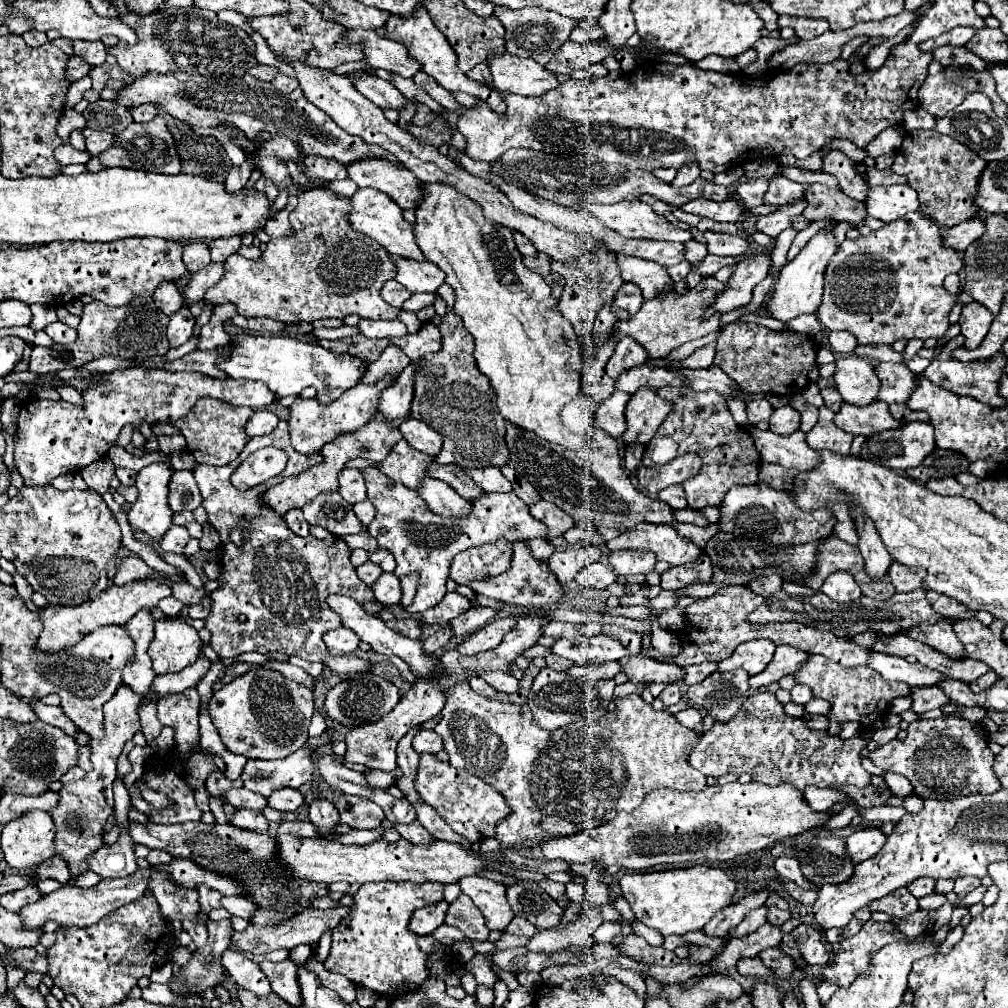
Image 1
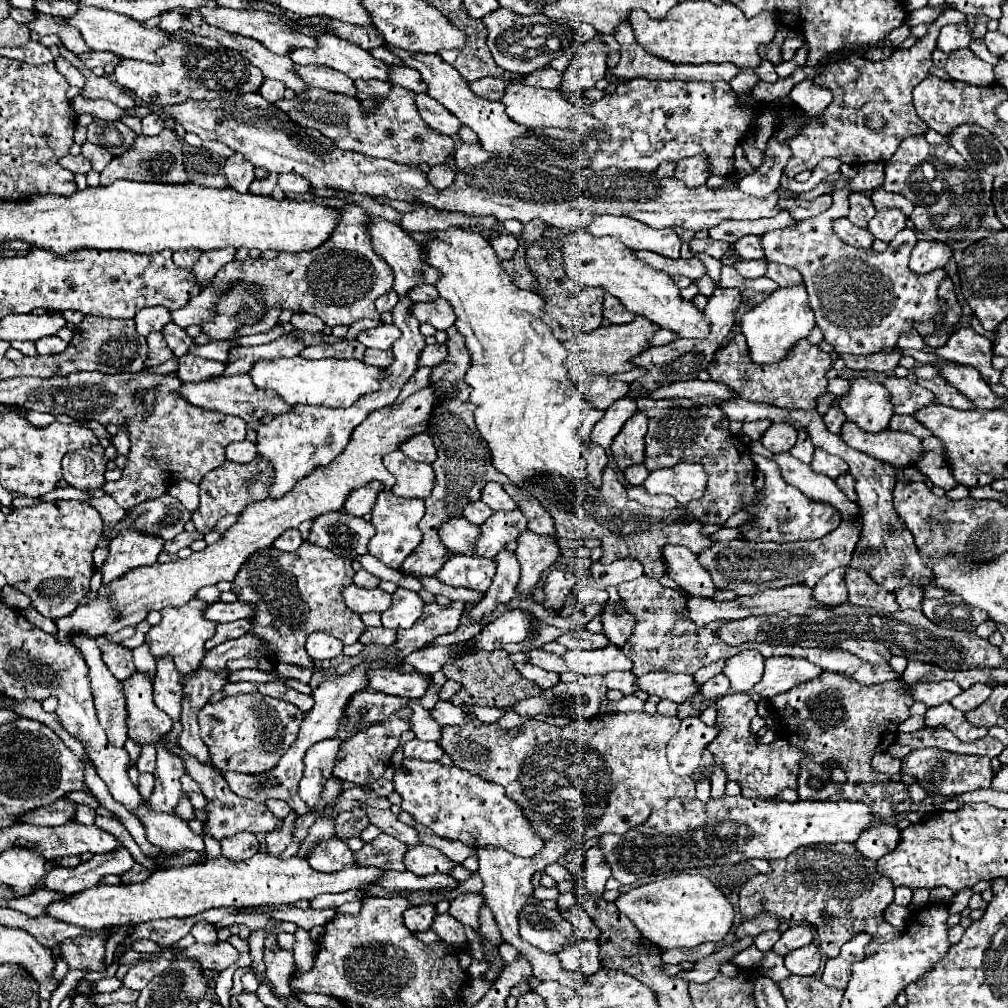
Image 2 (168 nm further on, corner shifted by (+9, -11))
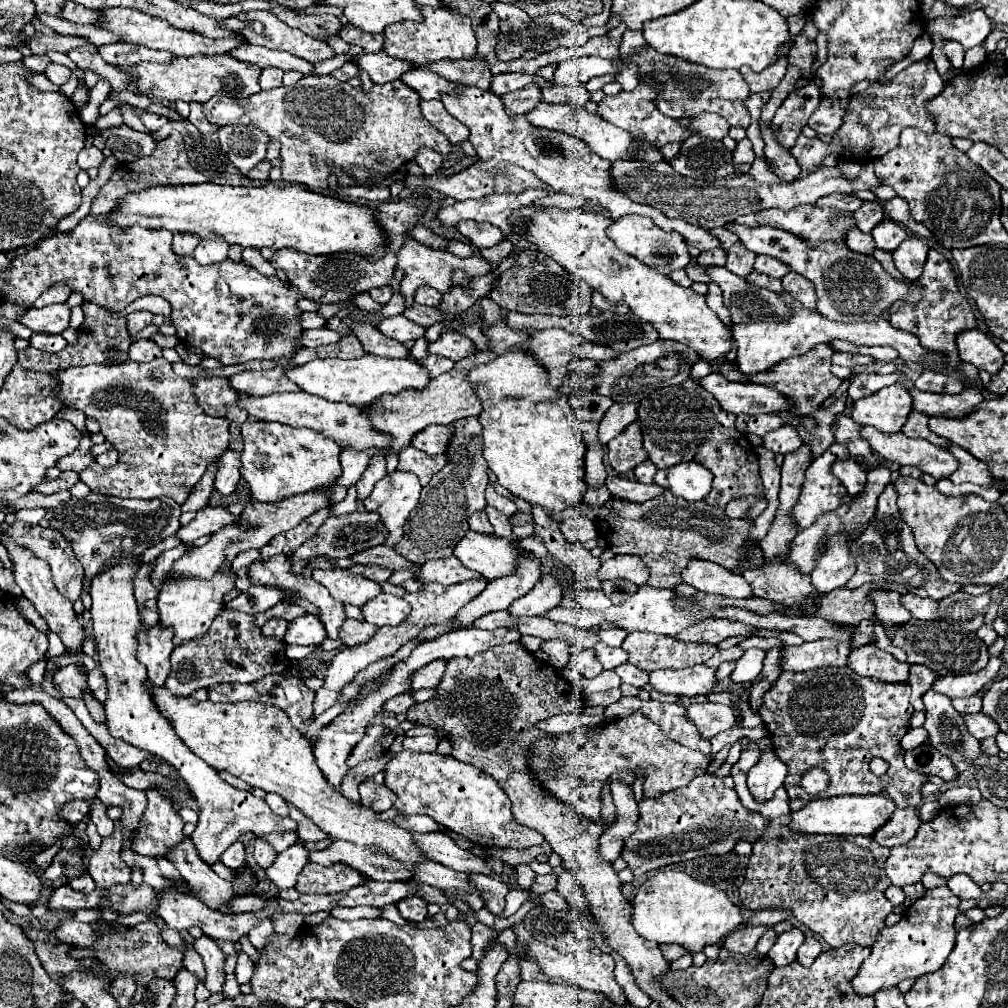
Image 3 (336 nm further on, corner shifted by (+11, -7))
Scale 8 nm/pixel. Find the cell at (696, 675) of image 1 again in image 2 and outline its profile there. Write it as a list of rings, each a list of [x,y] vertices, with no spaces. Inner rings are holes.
[[[718,660],[718,662],[710,664],[710,666],[700,668],[700,670],[694,674],[694,678],[696,678],[698,684],[704,684],[704,682],[708,682],[712,676],[716,676],[718,672],[722,672],[722,668],[724,668],[724,660]]]

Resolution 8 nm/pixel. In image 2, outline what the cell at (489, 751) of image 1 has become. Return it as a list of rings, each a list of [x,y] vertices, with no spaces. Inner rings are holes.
[[[646,712],[598,714],[592,720],[570,722],[564,728],[530,720],[514,738],[496,724],[474,726],[468,720],[462,728],[442,726],[440,746],[454,758],[454,764],[504,786],[508,798],[520,804],[524,816],[546,842],[546,846],[530,858],[518,858],[496,846],[478,848],[478,874],[484,884],[482,896],[494,912],[502,938],[530,962],[534,968],[532,974],[538,980],[556,980],[562,986],[578,988],[578,984],[586,984],[590,976],[562,968],[556,954],[542,954],[518,934],[518,916],[522,908],[540,904],[538,898],[532,898],[532,874],[538,870],[542,872],[548,864],[560,860],[578,834],[584,834],[586,838],[606,832],[624,834],[642,824],[652,810],[662,808],[670,798],[696,798],[694,776],[708,772],[714,764],[714,756],[704,752],[700,768],[690,776],[670,772],[666,744],[678,726],[680,718],[676,716]]]

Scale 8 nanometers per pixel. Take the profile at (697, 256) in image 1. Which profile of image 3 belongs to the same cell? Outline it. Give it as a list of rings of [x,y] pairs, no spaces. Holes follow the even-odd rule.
[[[708,284],[708,294],[706,294],[706,302],[708,302],[708,308],[724,322],[724,324],[730,324],[730,312],[728,308],[722,304],[722,292],[720,292],[720,286],[718,284]]]

